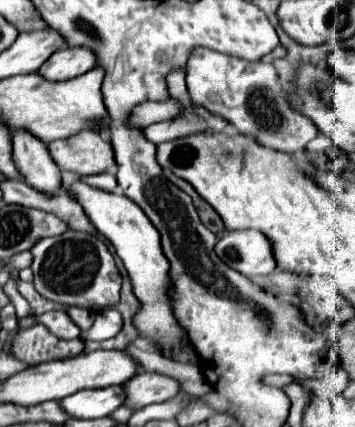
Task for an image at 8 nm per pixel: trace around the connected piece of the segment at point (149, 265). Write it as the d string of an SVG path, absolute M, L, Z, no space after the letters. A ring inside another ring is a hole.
M72 181L70 185L64 185L66 191L70 191L76 201L86 209L86 215L94 223L94 227L114 245L116 255L122 259L132 287L134 295L140 301L140 309L134 315L132 323L138 329L140 337L146 339L150 349L154 349L158 355L170 357L178 355L182 349L190 349L192 341L186 333L186 329L178 323L172 307L172 277L170 277L170 261L166 259L160 243L160 233L154 229L150 219L144 215L144 211L130 201L126 195L106 193L100 189L94 189L82 181Z

